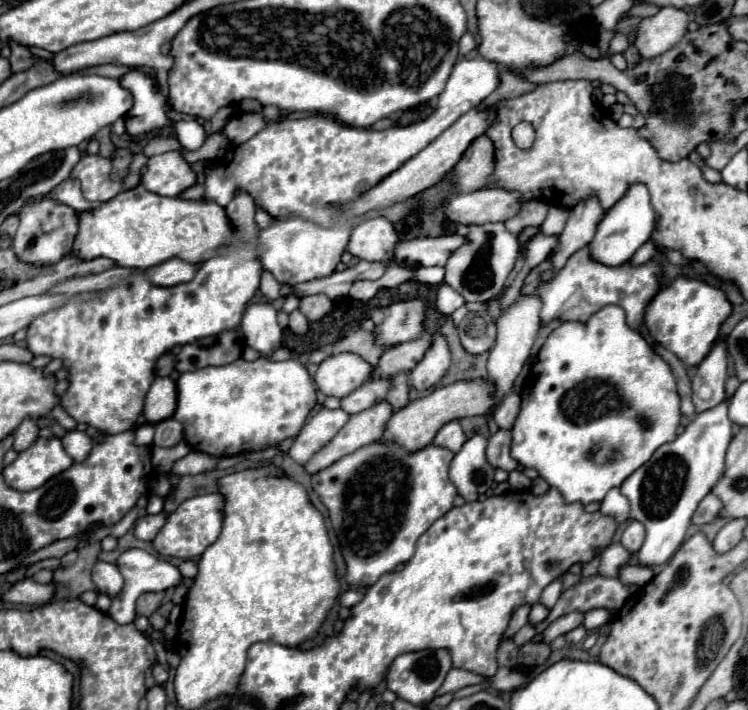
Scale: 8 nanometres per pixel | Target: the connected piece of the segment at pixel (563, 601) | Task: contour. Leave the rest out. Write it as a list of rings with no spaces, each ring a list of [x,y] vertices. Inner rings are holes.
[[[592,576],[586,580],[580,580],[576,586],[566,590],[556,606],[548,612],[548,618],[542,622],[542,626],[550,626],[556,618],[582,610],[588,612],[592,608],[608,608],[608,610],[620,610],[624,602],[628,600],[630,592],[618,578],[602,578]]]

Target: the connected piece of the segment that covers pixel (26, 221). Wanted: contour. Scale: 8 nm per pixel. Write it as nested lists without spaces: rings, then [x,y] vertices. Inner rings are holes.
[[[34,200],[20,210],[20,226],[16,238],[12,242],[12,250],[22,262],[30,264],[54,264],[60,258],[68,256],[72,250],[74,236],[78,232],[76,212],[64,204],[56,204],[54,200]]]

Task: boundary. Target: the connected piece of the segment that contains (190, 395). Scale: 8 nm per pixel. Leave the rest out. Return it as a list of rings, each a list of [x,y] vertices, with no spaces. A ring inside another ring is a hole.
[[[238,358],[228,366],[208,366],[204,370],[184,372],[178,378],[178,408],[174,418],[184,426],[184,438],[192,450],[210,456],[234,456],[246,450],[256,450],[266,444],[294,438],[304,426],[306,416],[316,406],[316,388],[304,364],[298,360],[274,362],[258,358],[254,362]]]

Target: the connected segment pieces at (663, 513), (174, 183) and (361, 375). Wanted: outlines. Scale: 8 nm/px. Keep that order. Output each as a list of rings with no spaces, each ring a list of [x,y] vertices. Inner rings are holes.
[[[724,400],[718,406],[696,414],[674,442],[662,444],[640,470],[624,480],[620,492],[630,502],[630,518],[640,520],[646,526],[646,540],[638,550],[642,566],[668,562],[684,542],[698,502],[724,476],[724,454],[730,440],[732,422],[728,418],[728,400]]]
[[[180,152],[152,156],[146,164],[142,186],[160,196],[178,196],[182,190],[196,184],[196,174]]]
[[[332,354],[320,362],[314,382],[324,396],[344,398],[370,378],[372,366],[358,354]]]

